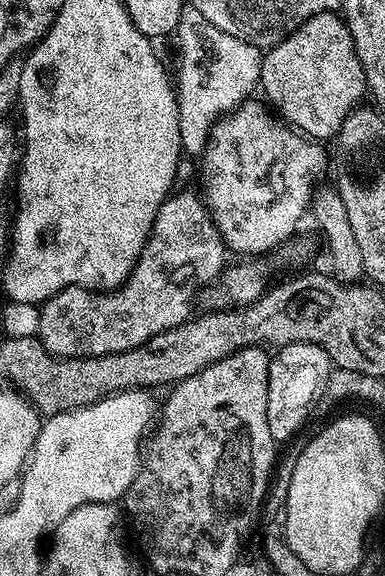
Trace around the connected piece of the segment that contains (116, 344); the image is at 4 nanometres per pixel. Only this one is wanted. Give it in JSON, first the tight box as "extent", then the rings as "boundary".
{"extent":[36,191,227,359],"boundary":[[[179,191],[170,194],[159,209],[147,245],[124,285],[116,287],[114,291],[88,291],[85,287],[68,287],[40,304],[41,316],[36,338],[41,340],[50,353],[61,359],[94,359],[123,353],[151,341],[151,337],[167,329],[175,329],[180,323],[189,322],[194,314],[193,302],[197,299],[197,291],[211,286],[220,277],[221,270],[225,267],[227,248],[219,229],[213,224],[213,217],[204,198],[198,192],[196,195],[193,191]]]}

